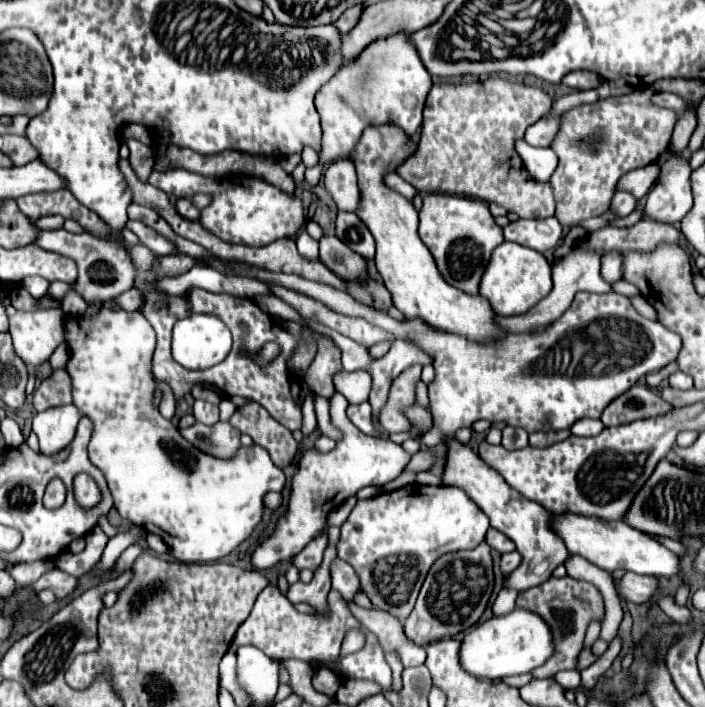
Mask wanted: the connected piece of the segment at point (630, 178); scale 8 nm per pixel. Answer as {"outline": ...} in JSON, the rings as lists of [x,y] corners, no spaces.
{"outline":[[[648,165],[648,167],[642,167],[642,169],[634,169],[634,171],[630,171],[628,175],[624,175],[618,181],[616,191],[628,191],[636,199],[642,199],[648,193],[648,189],[654,185],[658,173],[660,173],[660,169],[656,165]]]}

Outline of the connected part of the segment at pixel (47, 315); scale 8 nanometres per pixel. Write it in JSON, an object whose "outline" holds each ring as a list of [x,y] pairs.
{"outline":[[[8,307],[8,319],[14,349],[26,365],[36,367],[48,361],[54,349],[64,341],[64,313],[60,309],[16,311],[14,307]]]}

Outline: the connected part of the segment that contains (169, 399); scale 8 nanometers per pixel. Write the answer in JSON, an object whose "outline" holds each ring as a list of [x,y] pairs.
{"outline":[[[160,383],[160,389],[162,389],[160,413],[162,413],[164,417],[168,415],[168,419],[172,419],[172,415],[174,415],[174,403],[176,403],[176,399],[174,399],[174,393],[172,393],[172,389],[170,389],[166,383]]]}

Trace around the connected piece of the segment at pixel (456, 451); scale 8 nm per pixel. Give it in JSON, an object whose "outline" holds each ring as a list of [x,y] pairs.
{"outline":[[[454,435],[444,437],[444,443],[446,443],[446,467],[442,473],[442,485],[460,487],[488,515],[490,525],[500,533],[504,533],[510,541],[514,541],[516,551],[522,555],[520,567],[504,579],[502,587],[514,591],[526,591],[550,579],[552,571],[570,557],[562,539],[558,539],[558,535],[554,535],[550,527],[552,515],[542,505],[526,499],[524,495],[518,495],[518,491],[508,487],[508,483],[502,479],[502,475],[498,475],[498,471],[486,467],[486,463],[482,463],[482,459],[468,445],[462,445]]]}

